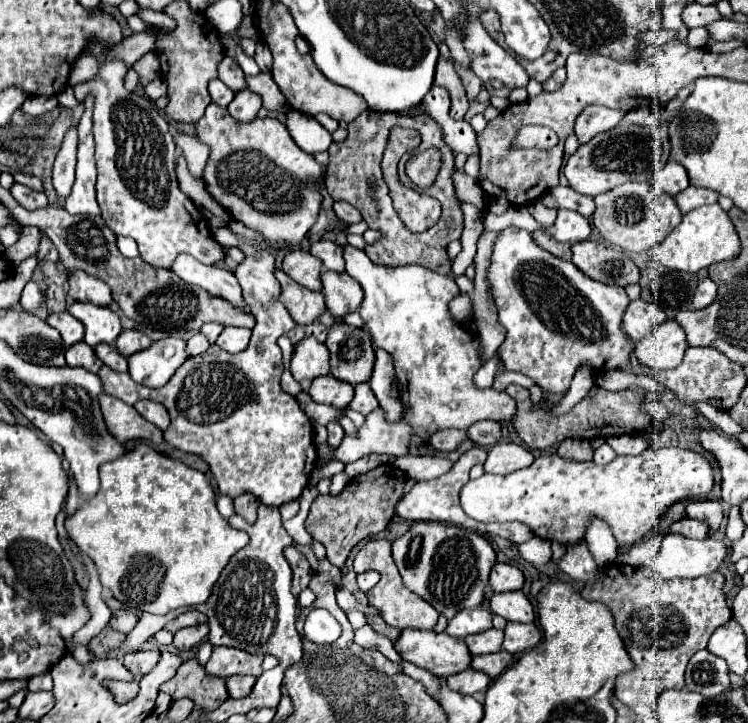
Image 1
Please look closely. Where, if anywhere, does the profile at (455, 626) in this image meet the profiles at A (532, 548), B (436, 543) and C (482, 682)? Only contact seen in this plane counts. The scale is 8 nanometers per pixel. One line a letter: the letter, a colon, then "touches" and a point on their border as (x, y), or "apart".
A: apart
B: touches (464, 608)
C: apart

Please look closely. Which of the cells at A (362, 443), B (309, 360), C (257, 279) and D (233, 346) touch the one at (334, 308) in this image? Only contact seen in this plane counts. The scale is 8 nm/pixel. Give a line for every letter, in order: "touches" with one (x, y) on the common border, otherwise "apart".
A: touches (358, 284)
B: apart
C: apart
D: apart

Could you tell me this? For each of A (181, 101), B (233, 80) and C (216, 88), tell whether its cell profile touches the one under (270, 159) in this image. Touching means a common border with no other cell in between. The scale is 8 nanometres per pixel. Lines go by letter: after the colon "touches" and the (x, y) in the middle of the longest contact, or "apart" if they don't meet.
A: touches (203, 114)
B: apart
C: touches (219, 104)

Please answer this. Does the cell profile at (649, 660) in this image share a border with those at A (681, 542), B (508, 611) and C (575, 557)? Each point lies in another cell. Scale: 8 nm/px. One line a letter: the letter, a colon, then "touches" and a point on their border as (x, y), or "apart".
A: touches (678, 577)
B: apart
C: touches (593, 580)

